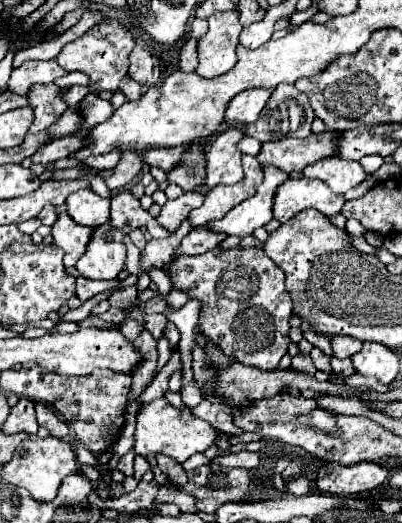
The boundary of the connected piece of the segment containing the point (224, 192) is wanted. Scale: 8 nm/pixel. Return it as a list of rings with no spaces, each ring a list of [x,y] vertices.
[[[245,154],[243,170],[245,170],[245,178],[241,182],[227,188],[213,188],[205,196],[205,204],[189,214],[189,222],[193,228],[207,226],[213,220],[221,220],[233,206],[251,198],[257,192],[257,186],[263,182],[263,170],[257,158]]]

